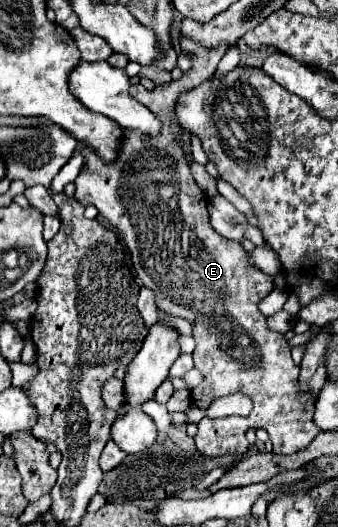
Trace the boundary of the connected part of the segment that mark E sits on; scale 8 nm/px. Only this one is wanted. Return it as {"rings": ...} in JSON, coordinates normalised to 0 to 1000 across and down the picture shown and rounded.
{"rings":[[[541,70],[530,85],[536,85],[536,97],[559,104],[559,116],[565,116],[559,135],[547,135],[524,154],[464,161],[453,173],[435,173],[417,157],[399,157],[388,165],[388,180],[399,180],[411,195],[423,195],[429,203],[441,203],[476,222],[482,256],[470,256],[470,264],[423,264],[411,249],[370,249],[358,294],[334,313],[305,309],[281,290],[269,290],[263,283],[246,283],[240,294],[251,309],[234,336],[222,340],[222,355],[228,355],[222,378],[234,378],[234,385],[246,389],[281,389],[293,404],[334,431],[346,431],[346,438],[364,446],[388,476],[388,495],[405,514],[405,526],[423,533],[429,545],[441,545],[459,556],[464,583],[506,598],[547,602],[577,617],[571,639],[583,647],[583,658],[571,666],[571,677],[577,677],[577,696],[601,708],[607,719],[589,734],[565,742],[571,765],[589,776],[612,776],[630,757],[683,750],[701,742],[731,750],[749,761],[749,780],[731,791],[713,791],[713,787],[683,787],[666,795],[601,791],[589,799],[577,844],[595,856],[595,863],[636,867],[636,863],[672,863],[672,860],[725,860],[737,848],[725,825],[731,814],[743,810],[790,814],[808,841],[808,856],[855,863],[908,848],[950,822],[950,814],[926,799],[932,750],[920,742],[885,746],[885,696],[861,681],[855,647],[831,632],[796,624],[790,602],[760,583],[772,567],[784,567],[814,548],[808,526],[778,518],[737,495],[737,480],[719,472],[713,461],[660,454],[624,431],[618,408],[612,408],[612,374],[571,343],[571,332],[541,302],[541,290],[494,237],[494,222],[518,222],[512,207],[518,207],[518,188],[530,184],[530,173],[583,165],[601,150],[618,150],[636,139],[642,120],[660,108],[672,89],[648,89],[648,97],[612,97],[607,89],[589,89],[583,82],[565,82],[565,74],[541,74]]]}

